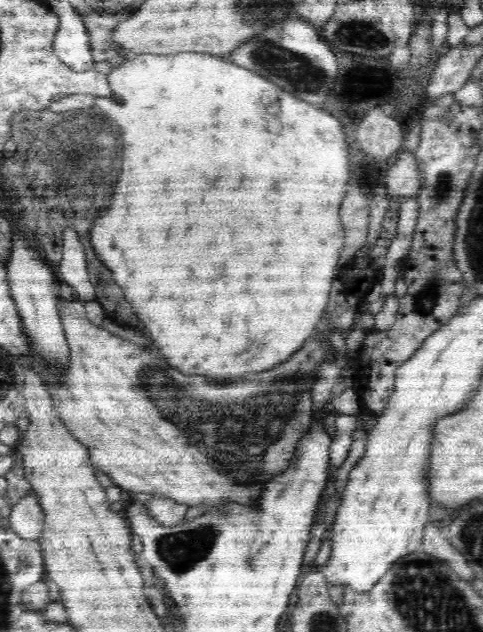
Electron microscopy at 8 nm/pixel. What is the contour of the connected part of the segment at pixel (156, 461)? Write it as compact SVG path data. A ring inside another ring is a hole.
M62 297L58 299L59 312L61 312L61 322L70 349L70 359L65 371L56 371L50 369L49 366L41 364L39 360L32 361L32 367L35 367L35 372L39 372L39 376L43 376L47 380L47 388L50 390L50 397L54 401L55 409L57 410L59 419L66 425L66 428L81 444L86 445L90 451L90 460L92 466L100 473L105 473L110 479L119 486L126 494L135 494L141 497L146 497L155 494L155 496L163 496L171 498L177 503L187 504L187 507L199 505L203 503L207 505L207 512L213 509L213 505L223 505L221 501L235 502L243 506L256 506L262 494L263 488L267 480L275 474L284 472L289 465L290 459L293 458L294 449L297 443L303 439L303 434L313 425L314 411L313 400L311 400L311 387L315 385L318 372L320 371L321 363L329 358L330 342L324 336L319 335L313 341L305 343L291 359L287 359L287 363L273 367L269 371L263 371L263 381L247 381L247 383L231 383L231 385L213 385L203 377L189 377L183 375L179 371L175 371L173 367L169 367L163 359L153 357L149 351L117 337L111 335L104 328L99 328L87 319L85 311L85 303L79 299L65 300Z

